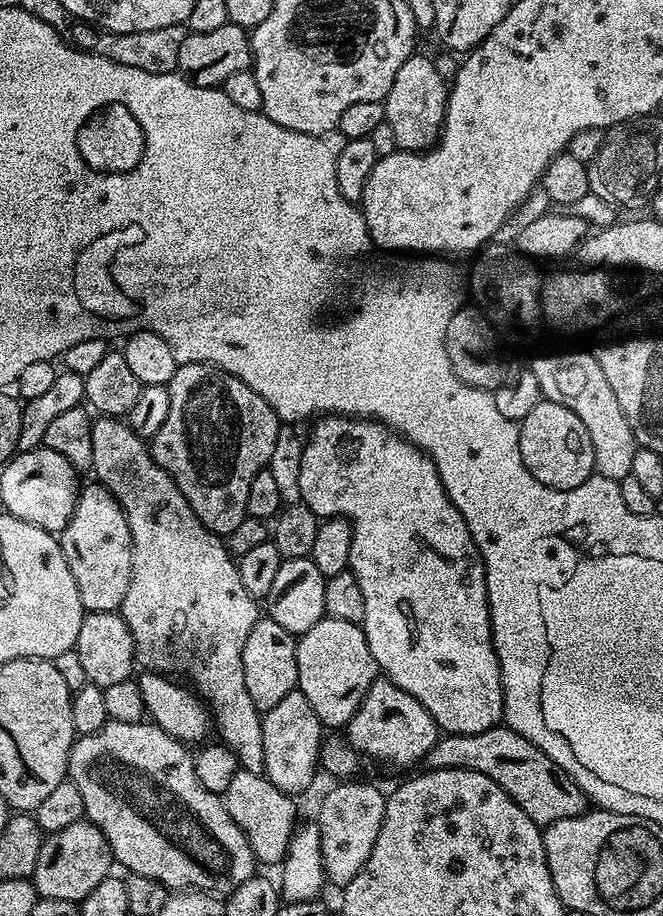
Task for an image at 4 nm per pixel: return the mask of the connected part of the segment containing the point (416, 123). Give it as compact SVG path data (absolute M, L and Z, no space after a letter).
M413 54L402 62L398 74L394 78L394 86L390 86L390 94L382 102L384 106L384 123L394 129L394 142L397 149L406 152L427 152L440 139L440 131L444 128L444 115L448 105L450 88L446 76L428 56Z

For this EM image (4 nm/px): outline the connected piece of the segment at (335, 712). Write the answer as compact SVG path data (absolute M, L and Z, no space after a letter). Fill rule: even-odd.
M325 618L299 636L296 642L298 691L306 694L306 702L314 706L321 725L340 730L348 725L358 710L366 690L378 679L374 654L366 642L363 627L354 622ZM340 728L340 729L336 729Z

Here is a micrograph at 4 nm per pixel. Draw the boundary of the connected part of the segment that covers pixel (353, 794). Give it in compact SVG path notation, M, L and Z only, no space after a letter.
M340 782L337 788L328 792L328 797L320 804L318 825L321 834L321 856L324 875L327 883L343 886L349 884L366 866L366 858L370 858L370 850L374 850L374 842L378 842L378 830L382 830L384 817L385 793L376 788L363 788L352 785L352 782Z

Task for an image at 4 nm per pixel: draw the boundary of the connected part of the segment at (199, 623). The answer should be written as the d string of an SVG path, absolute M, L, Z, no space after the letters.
M100 416L93 419L95 479L118 498L130 522L132 535L132 573L126 598L120 607L120 617L126 622L136 647L136 664L149 673L187 682L206 701L214 721L214 732L236 754L241 769L250 774L264 775L266 754L262 754L262 713L250 702L246 677L242 675L242 646L254 622L261 619L258 602L242 586L238 563L227 543L215 536L190 510L190 502L162 466L154 462L145 437L128 427L123 419Z

